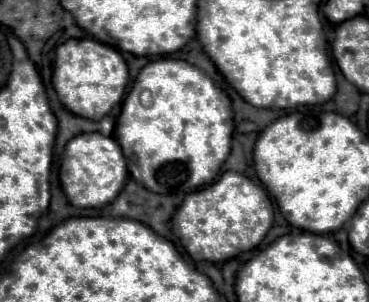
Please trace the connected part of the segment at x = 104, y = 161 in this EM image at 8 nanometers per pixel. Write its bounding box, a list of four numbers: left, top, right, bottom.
[60,133,128,207]

